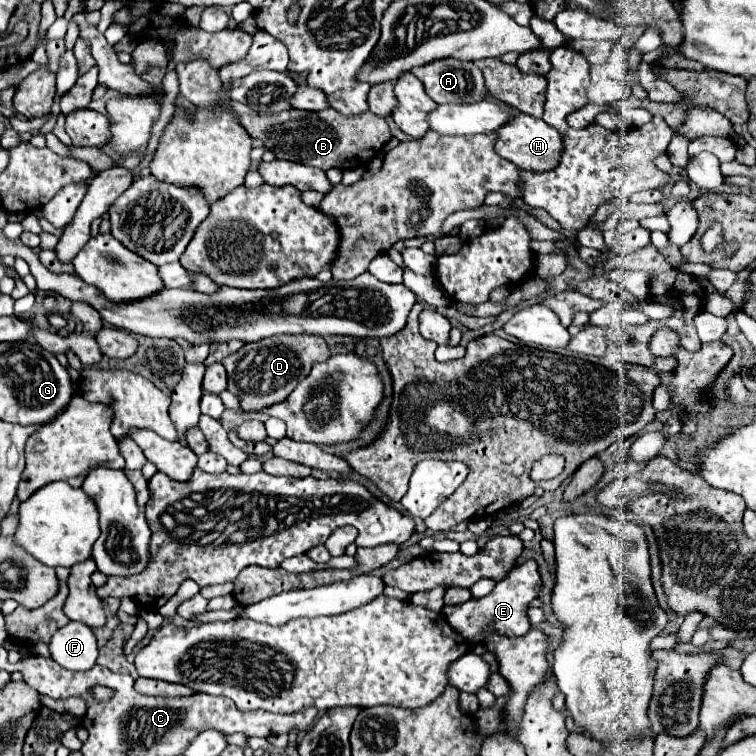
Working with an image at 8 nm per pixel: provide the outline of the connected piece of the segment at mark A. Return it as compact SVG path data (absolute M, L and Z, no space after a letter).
M440 59L436 63L428 63L422 67L412 69L412 73L422 81L426 87L426 93L440 105L440 103L478 103L484 101L484 95L488 93L484 85L482 71L472 61L458 61L458 59Z

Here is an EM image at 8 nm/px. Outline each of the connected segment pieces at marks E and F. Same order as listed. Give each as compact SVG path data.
M526 561L524 565L514 567L504 581L496 583L492 593L488 593L486 597L470 599L462 605L446 605L442 609L442 613L448 619L448 623L460 635L464 635L464 639L474 641L474 643L482 641L484 635L492 635L492 633L520 637L530 629L530 623L526 619L526 607L530 601L534 601L538 597L538 585L540 585L538 567L534 561Z
M70 621L58 629L48 643L48 649L52 659L70 671L92 669L99 655L92 629L78 621Z

